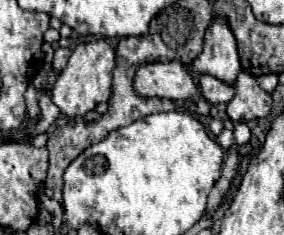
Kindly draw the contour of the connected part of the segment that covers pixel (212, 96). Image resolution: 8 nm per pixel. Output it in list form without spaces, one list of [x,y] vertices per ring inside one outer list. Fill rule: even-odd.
[[[207,74],[199,78],[199,88],[201,88],[203,98],[211,104],[227,104],[235,94],[233,86],[227,86],[221,80],[217,80],[213,76],[207,76]]]

